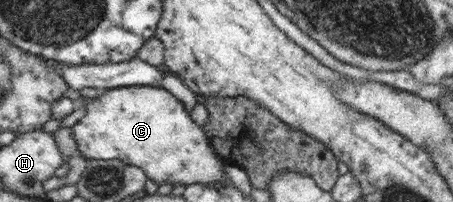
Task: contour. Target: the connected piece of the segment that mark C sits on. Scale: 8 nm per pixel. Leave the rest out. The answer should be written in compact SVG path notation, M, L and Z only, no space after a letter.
M126 86L105 89L95 98L84 99L79 103L85 106L85 114L70 127L76 150L85 159L120 160L128 165L142 169L149 180L158 185L162 182L175 184L209 184L223 180L221 162L211 154L203 132L191 122L182 102L170 92L159 87Z

